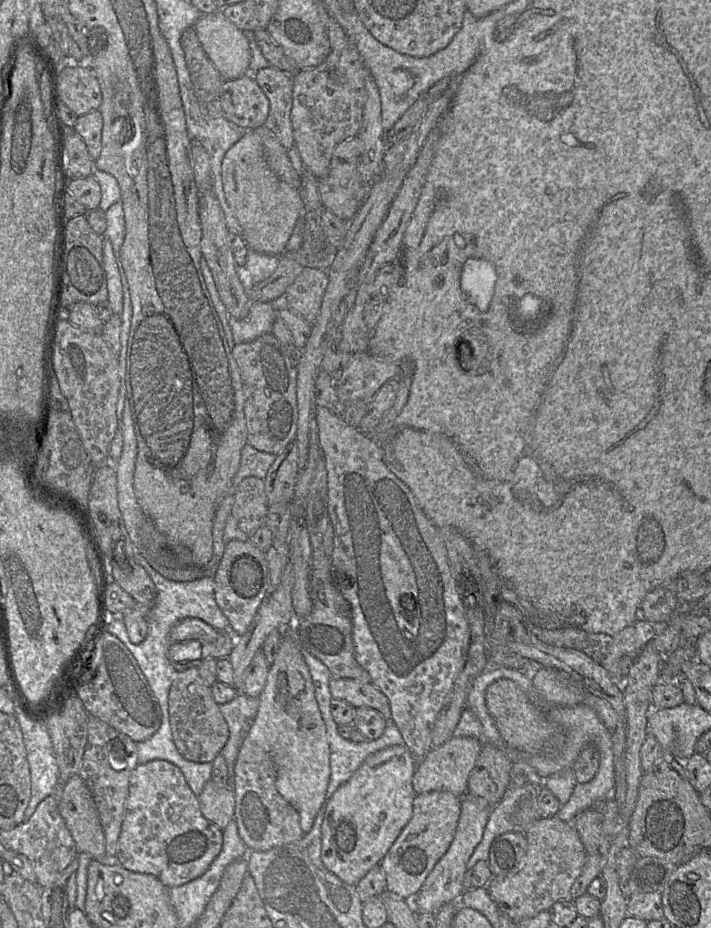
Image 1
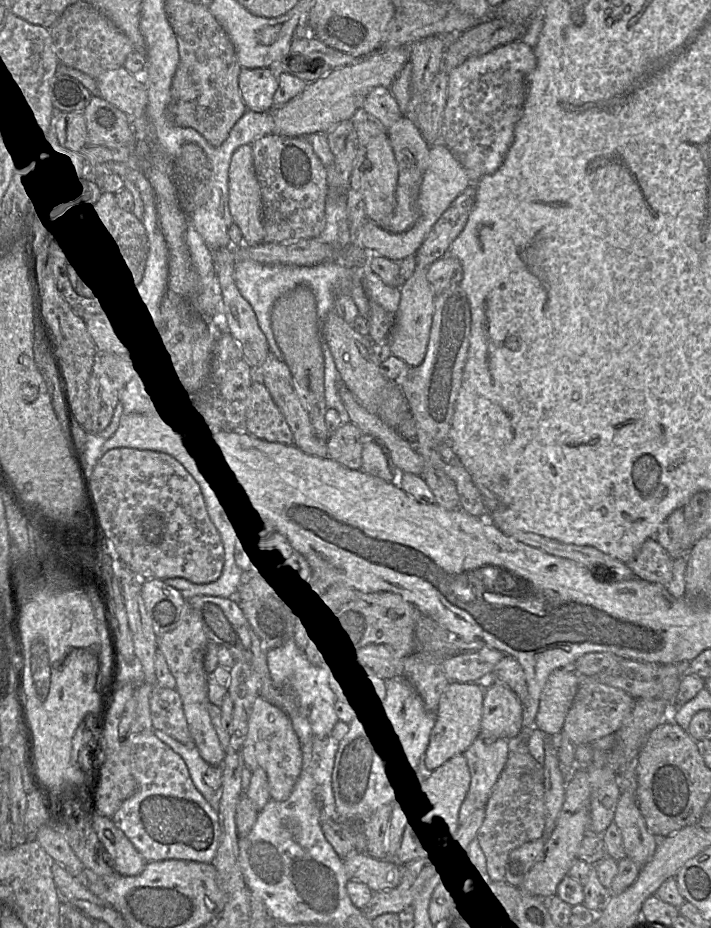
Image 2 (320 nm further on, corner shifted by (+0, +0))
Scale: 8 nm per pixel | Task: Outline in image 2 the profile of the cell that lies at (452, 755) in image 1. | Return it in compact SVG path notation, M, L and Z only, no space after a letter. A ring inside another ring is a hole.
M451 681L442 693L436 721L431 731L426 749L426 759L430 769L436 769L450 758L464 754L481 731L485 689L477 682Z

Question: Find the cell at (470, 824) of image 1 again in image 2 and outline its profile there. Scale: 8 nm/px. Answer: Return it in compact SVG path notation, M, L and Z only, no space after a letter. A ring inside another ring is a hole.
M479 734L464 752L471 782L460 810L460 826L477 809L486 807L493 787L506 766L511 748L512 742L508 739L486 742Z

